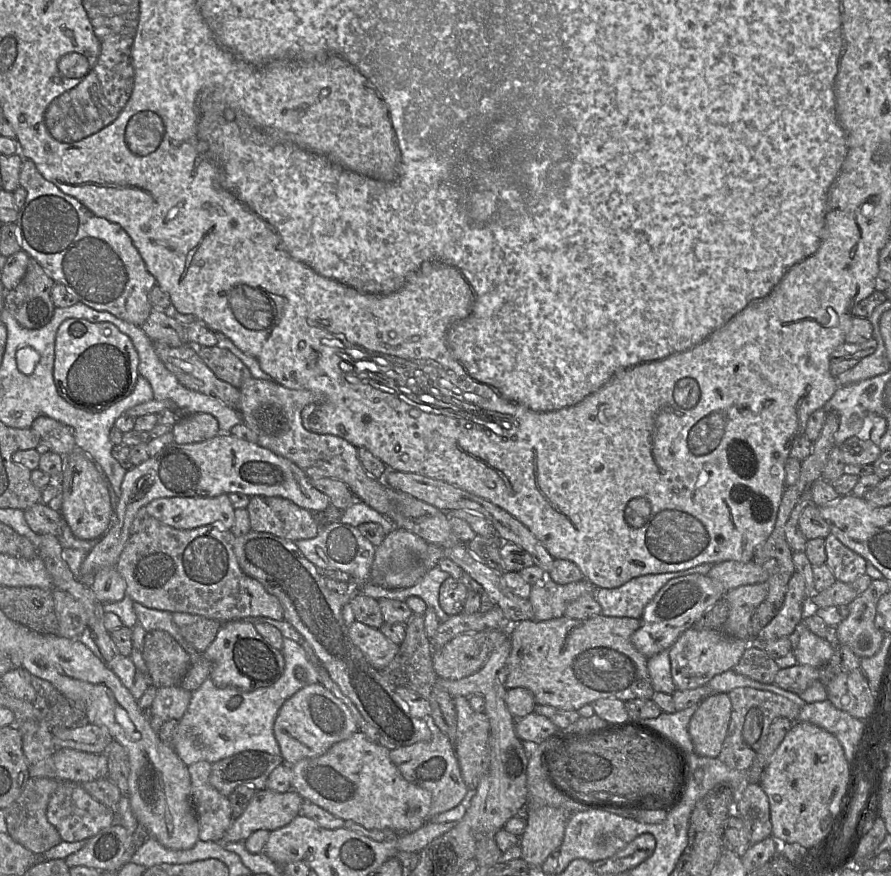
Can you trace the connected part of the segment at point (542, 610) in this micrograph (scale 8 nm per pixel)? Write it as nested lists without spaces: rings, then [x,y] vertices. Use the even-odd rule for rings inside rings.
[[[546,578],[541,583],[532,586],[530,597],[528,598],[534,612],[533,620],[546,621],[565,616],[565,610],[572,601],[586,594],[592,594],[594,596],[595,588],[600,587],[595,587],[585,578],[578,582],[572,582],[565,585],[557,584]]]

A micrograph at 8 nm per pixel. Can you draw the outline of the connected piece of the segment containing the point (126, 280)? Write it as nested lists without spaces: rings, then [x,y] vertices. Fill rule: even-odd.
[[[23,158],[19,184],[27,193],[15,221],[21,250],[41,265],[55,283],[64,285],[78,302],[141,327],[153,310],[149,293],[157,283],[126,231],[120,225],[94,215],[77,199],[63,193],[46,180],[33,161],[27,158]]]

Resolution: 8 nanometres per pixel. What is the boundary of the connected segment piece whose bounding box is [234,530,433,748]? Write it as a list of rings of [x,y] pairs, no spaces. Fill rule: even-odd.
[[[251,530],[244,536],[236,537],[234,539],[234,553],[242,571],[257,580],[268,593],[279,600],[284,612],[283,620],[288,622],[308,642],[331,680],[353,703],[362,718],[383,739],[394,745],[395,748],[431,739],[433,727],[430,721],[418,719],[410,714],[395,691],[397,687],[382,676],[381,670],[377,670],[368,662],[361,650],[353,644],[349,637],[349,626],[344,622],[342,609],[349,604],[357,593],[356,587],[352,586],[351,592],[344,595],[331,592],[325,585],[325,577],[322,575],[322,571],[303,556],[294,542],[270,533]]]

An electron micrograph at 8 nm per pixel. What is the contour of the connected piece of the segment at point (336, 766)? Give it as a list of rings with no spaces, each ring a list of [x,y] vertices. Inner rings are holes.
[[[357,730],[325,753],[291,766],[291,790],[330,814],[366,829],[411,833],[429,821],[430,793],[405,780],[389,757],[388,749]]]

